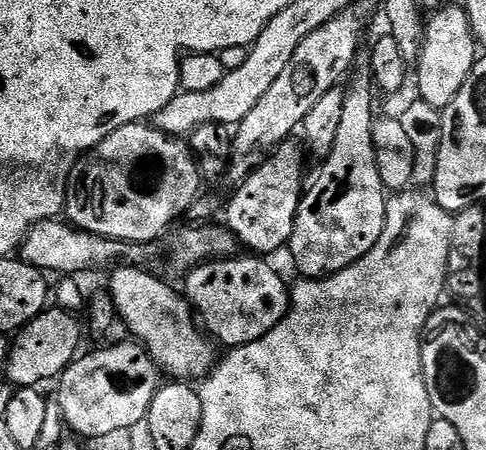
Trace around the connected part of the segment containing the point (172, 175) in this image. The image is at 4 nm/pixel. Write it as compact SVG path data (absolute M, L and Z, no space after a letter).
M132 122L111 132L111 136L90 150L71 172L68 184L64 217L78 230L98 234L100 238L113 238L117 242L150 244L180 214L190 213L193 203L199 197L197 189L203 186L203 179L197 171L197 160L188 141L172 138L152 124Z

